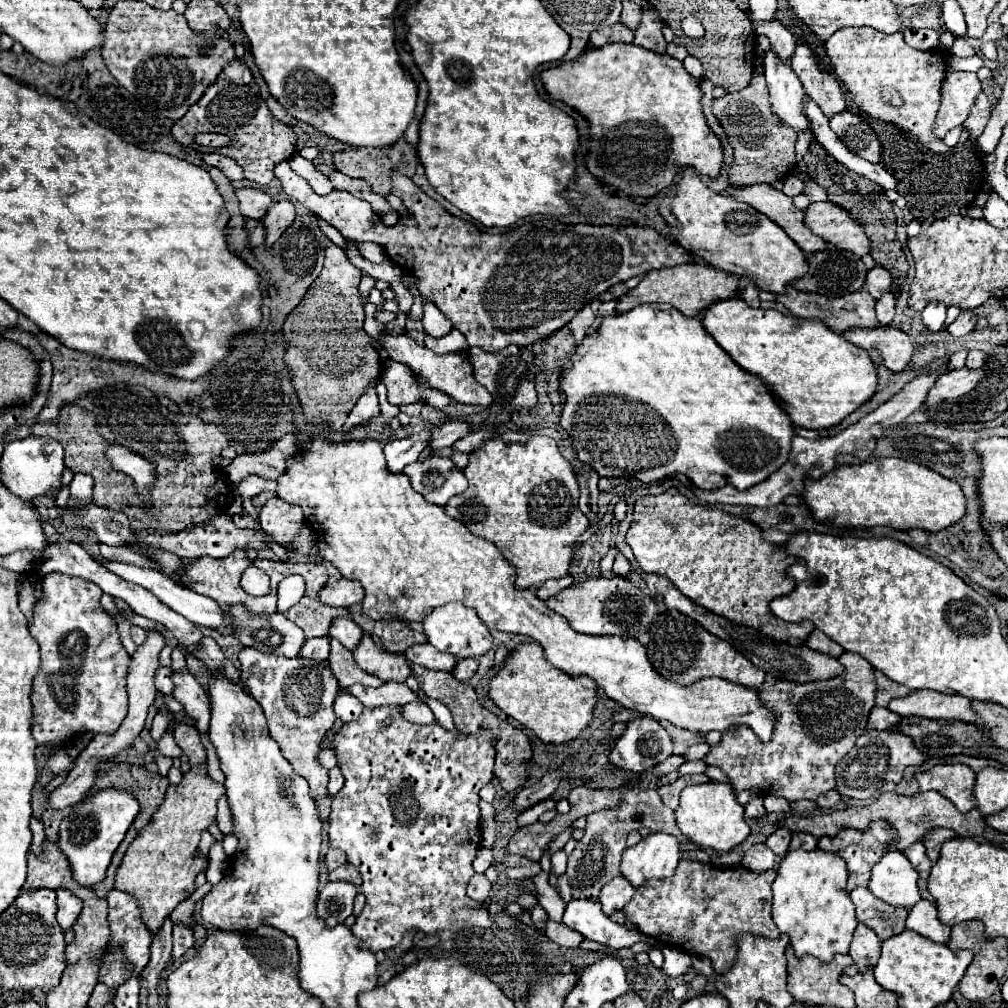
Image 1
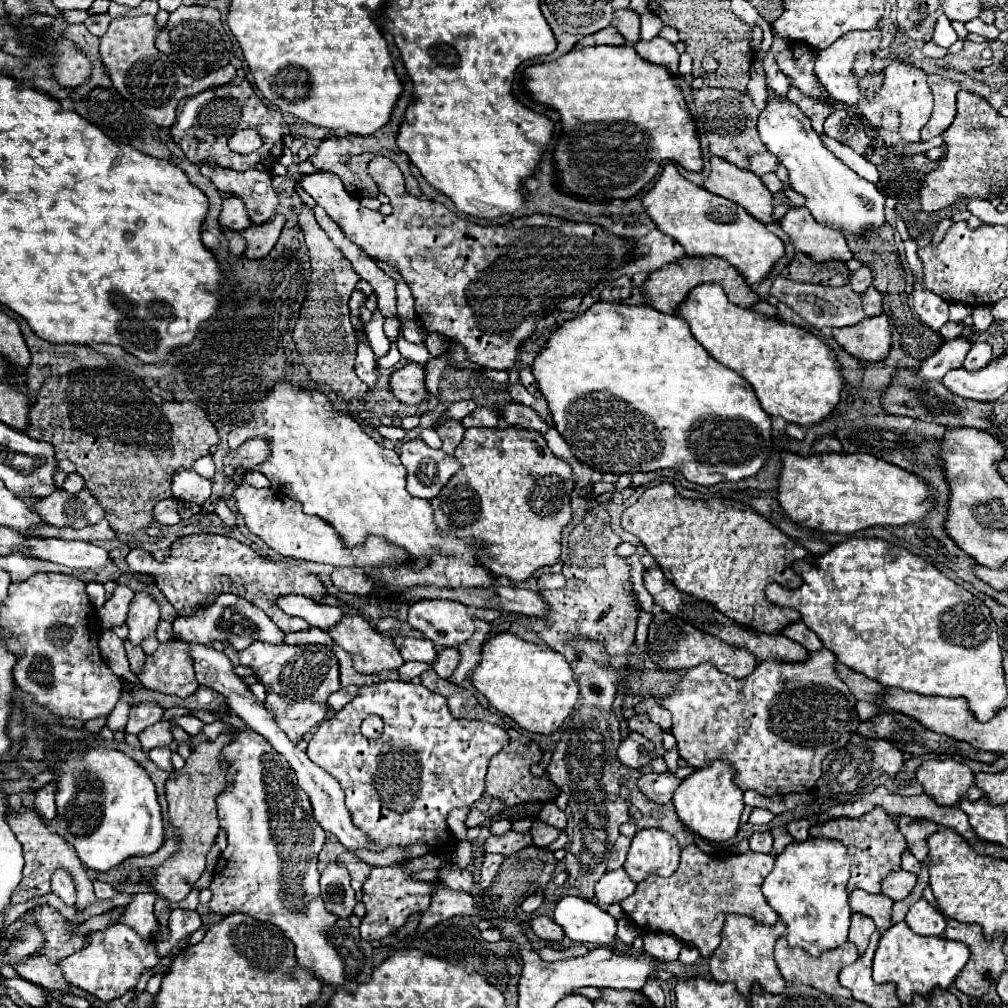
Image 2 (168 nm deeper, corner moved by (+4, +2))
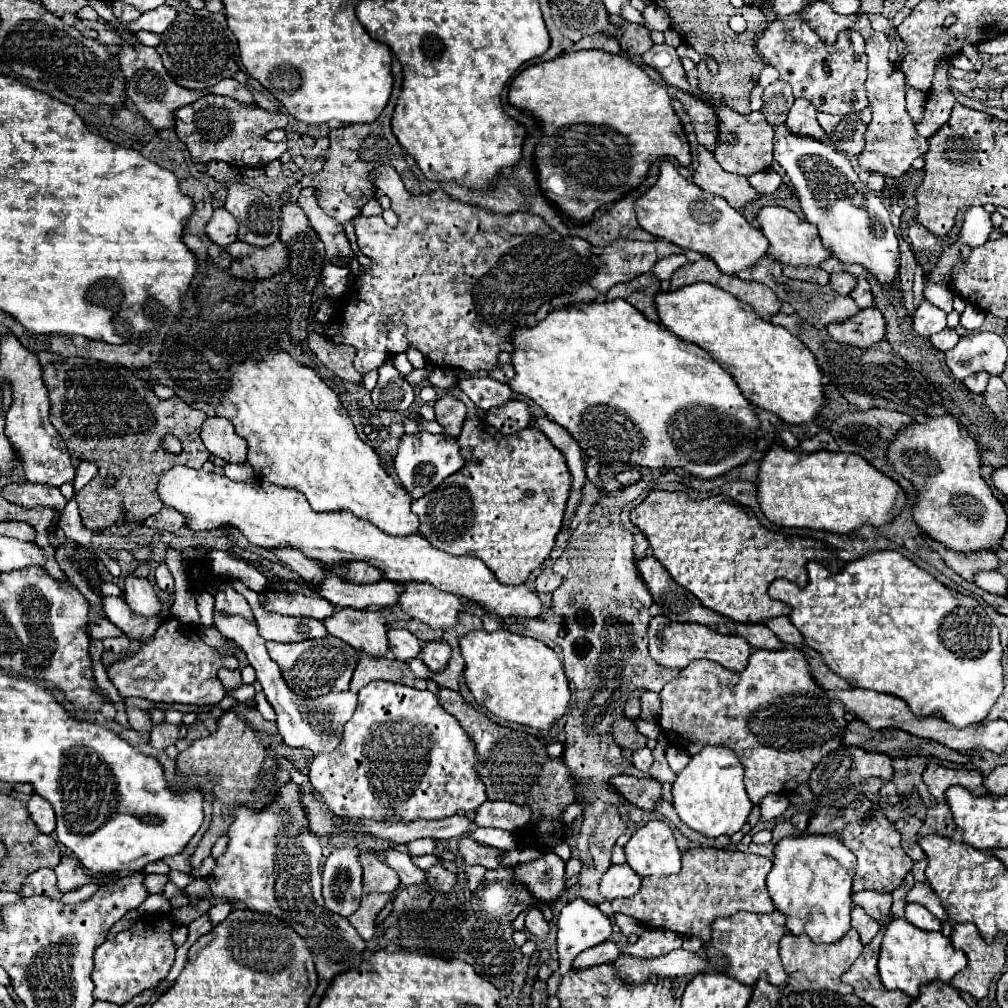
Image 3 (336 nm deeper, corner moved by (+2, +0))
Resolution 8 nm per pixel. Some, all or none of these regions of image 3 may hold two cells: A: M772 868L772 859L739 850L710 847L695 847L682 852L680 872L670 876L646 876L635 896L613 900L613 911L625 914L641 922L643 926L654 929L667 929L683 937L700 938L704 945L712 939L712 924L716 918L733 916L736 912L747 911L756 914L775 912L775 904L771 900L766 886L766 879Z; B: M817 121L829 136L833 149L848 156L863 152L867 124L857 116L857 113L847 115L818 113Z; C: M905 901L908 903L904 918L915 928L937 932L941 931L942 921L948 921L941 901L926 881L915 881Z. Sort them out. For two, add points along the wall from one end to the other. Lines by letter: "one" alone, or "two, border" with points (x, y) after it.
A: one
B: one
C: two, border (908, 903), (921, 903), (941, 921)

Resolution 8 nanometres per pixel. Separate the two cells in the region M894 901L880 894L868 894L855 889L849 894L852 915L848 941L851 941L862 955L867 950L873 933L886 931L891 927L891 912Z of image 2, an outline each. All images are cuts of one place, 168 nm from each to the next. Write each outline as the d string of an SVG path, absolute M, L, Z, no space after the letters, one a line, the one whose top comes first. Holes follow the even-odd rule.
M855 889L849 894L849 906L852 913L857 912L869 916L875 922L877 930L886 931L891 927L891 912L894 901L880 894L868 894Z
M854 912L851 915L848 941L851 941L858 950L858 955L862 955L867 950L869 941L873 933L877 931L875 922L869 916Z

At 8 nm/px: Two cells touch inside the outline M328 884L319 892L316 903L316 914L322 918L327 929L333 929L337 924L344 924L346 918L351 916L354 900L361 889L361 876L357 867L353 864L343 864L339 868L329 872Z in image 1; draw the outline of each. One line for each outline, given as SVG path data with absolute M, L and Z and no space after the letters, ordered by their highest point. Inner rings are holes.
M343 864L339 866L339 868L335 868L335 870L329 872L329 876L327 876L328 882L337 882L344 881L353 884L359 889L361 889L361 876L357 867L353 866L353 864Z
M344 881L329 882L322 888L316 903L316 914L323 919L327 929L333 929L337 924L344 924L346 918L351 916L358 891L359 887Z

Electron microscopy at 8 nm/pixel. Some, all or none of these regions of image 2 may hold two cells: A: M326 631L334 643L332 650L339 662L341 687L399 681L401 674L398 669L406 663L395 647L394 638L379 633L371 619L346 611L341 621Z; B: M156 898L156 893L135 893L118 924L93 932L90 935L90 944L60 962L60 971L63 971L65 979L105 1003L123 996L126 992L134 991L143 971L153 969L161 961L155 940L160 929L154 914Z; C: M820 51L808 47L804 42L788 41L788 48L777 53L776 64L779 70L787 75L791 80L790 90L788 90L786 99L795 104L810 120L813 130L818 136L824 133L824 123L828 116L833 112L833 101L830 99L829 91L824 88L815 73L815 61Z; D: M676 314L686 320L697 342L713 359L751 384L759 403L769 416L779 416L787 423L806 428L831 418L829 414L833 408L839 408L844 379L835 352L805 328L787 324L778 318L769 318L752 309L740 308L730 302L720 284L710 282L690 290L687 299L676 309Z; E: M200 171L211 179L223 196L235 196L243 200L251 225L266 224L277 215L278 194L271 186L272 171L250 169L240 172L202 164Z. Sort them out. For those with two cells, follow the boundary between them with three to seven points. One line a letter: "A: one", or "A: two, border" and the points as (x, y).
A: two, border (334, 645), (337, 644), (347, 652), (358, 671), (374, 673), (397, 669)
B: two, border (119, 923), (130, 926), (139, 936), (145, 939), (154, 938)
C: two, border (791, 85), (804, 95), (832, 105)
D: one
E: one

